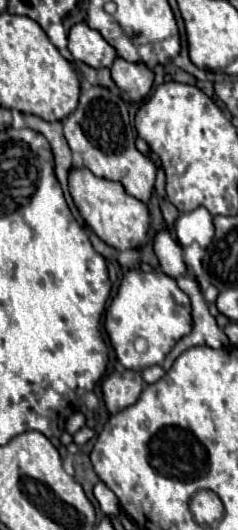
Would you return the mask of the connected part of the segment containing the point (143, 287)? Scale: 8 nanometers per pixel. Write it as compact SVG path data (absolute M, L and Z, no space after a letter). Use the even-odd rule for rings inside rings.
M131 268L111 300L105 312L105 330L109 342L117 354L117 360L129 370L143 370L147 366L163 364L165 356L171 348L191 332L193 318L191 318L191 300L189 296L177 286L173 278L163 272L143 272L139 268ZM135 338L147 340L147 350L137 352L133 342Z

